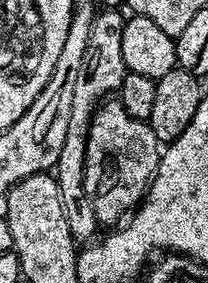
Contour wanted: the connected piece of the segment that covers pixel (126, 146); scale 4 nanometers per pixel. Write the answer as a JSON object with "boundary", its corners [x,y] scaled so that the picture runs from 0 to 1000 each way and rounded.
{"boundary":[[[524,343],[466,378],[433,428],[404,572],[404,664],[433,724],[452,724],[466,792],[558,795],[630,763],[731,650],[774,544],[779,509],[731,445],[625,413],[572,346]]]}

